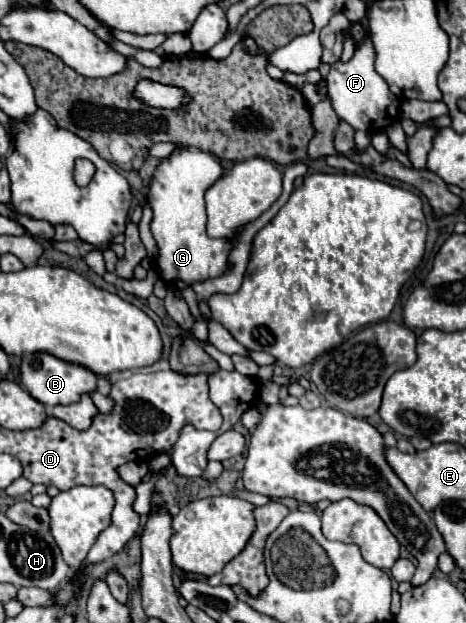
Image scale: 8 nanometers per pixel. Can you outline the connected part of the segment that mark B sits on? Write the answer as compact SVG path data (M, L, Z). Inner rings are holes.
M29 353L23 355L21 363L21 383L23 387L43 405L55 407L55 405L71 405L81 399L85 393L93 393L97 389L97 383L103 379L103 375L93 373L91 369L63 361L51 353Z

